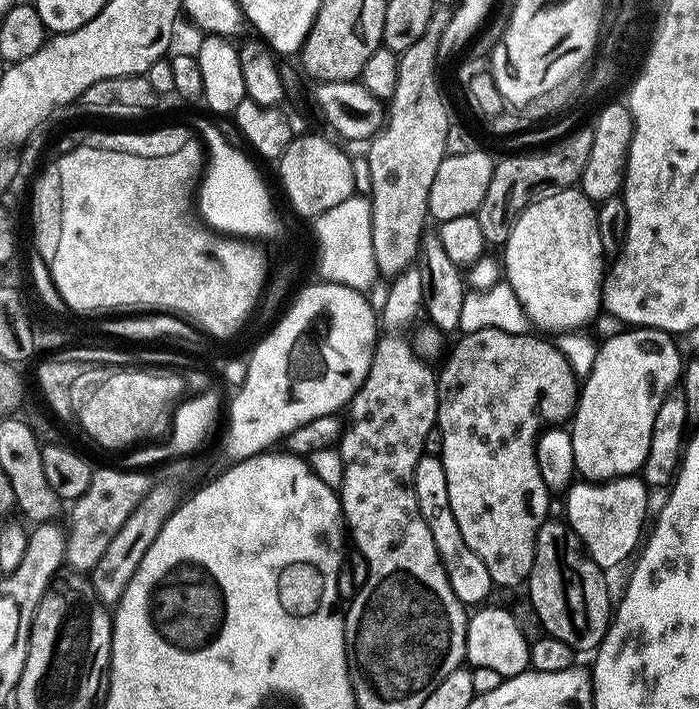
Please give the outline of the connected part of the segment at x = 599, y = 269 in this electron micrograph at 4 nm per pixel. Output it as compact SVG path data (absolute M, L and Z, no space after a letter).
M579 187L567 188L561 192L552 192L548 196L541 196L532 201L528 205L520 217L514 222L512 233L507 244L503 245L502 252L502 272L506 277L506 283L514 290L514 294L518 298L518 302L524 308L529 319L536 325L548 326L556 331L556 334L563 334L569 330L583 329L583 324L588 324L596 316L596 311L599 313L602 308L602 285L604 283L604 274L606 271L606 256L605 250L600 241L598 234L598 218L596 217L597 205L585 192L581 192Z

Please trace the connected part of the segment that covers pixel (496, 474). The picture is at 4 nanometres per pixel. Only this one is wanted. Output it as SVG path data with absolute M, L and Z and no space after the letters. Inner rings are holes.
M483 328L482 330L474 330L473 332L465 332L459 338L460 341L456 345L451 345L450 351L447 353L446 359L443 361L444 369L439 369L436 377L436 393L438 394L438 410L436 411L436 428L442 438L442 454L440 461L442 462L442 470L446 470L446 490L450 493L450 510L454 510L454 518L458 522L458 530L462 530L462 538L466 538L466 546L470 546L470 550L474 550L474 554L478 554L478 558L482 558L483 564L486 566L486 570L490 570L490 578L493 585L497 589L500 588L516 588L525 583L530 574L530 570L534 566L534 546L536 545L536 539L538 538L538 530L544 521L549 519L550 512L548 512L548 499L550 499L550 493L546 482L542 482L542 470L538 470L538 458L536 457L536 438L540 434L541 430L545 426L560 426L565 423L571 417L572 413L576 411L576 401L578 399L578 380L574 375L572 368L568 365L568 359L560 353L559 347L555 343L552 344L548 340L539 340L538 337L532 336L533 334L525 334L523 332L507 332L506 330L498 330L497 328Z

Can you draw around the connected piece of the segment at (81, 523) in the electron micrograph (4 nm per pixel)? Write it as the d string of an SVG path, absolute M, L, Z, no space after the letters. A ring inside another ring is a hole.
M97 467L92 473L92 482L86 494L77 498L71 505L72 530L69 529L66 564L76 572L91 573L97 569L101 559L113 547L114 530L119 527L124 513L131 511L132 504L140 493L140 485L147 484L152 478L147 471L132 470L123 472L120 468Z

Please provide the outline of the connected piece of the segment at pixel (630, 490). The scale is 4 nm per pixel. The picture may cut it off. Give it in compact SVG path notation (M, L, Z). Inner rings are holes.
M636 474L603 482L576 482L567 489L567 523L576 531L585 552L598 567L605 570L616 568L628 555L631 557L637 551L645 531L644 519L650 516L649 495L648 485Z

